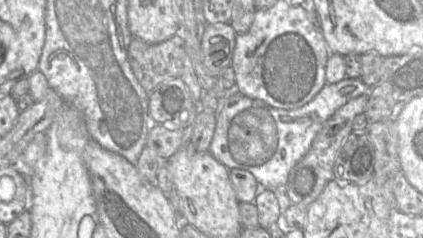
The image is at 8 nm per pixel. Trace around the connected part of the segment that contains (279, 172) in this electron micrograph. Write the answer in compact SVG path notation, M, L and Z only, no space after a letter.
M346 77L337 83L326 83L309 103L293 110L277 109L232 91L225 98L217 98L220 109L208 151L229 170L243 169L253 174L261 188L284 190L289 173L307 154L323 124L351 99L369 96L370 90L361 79Z

